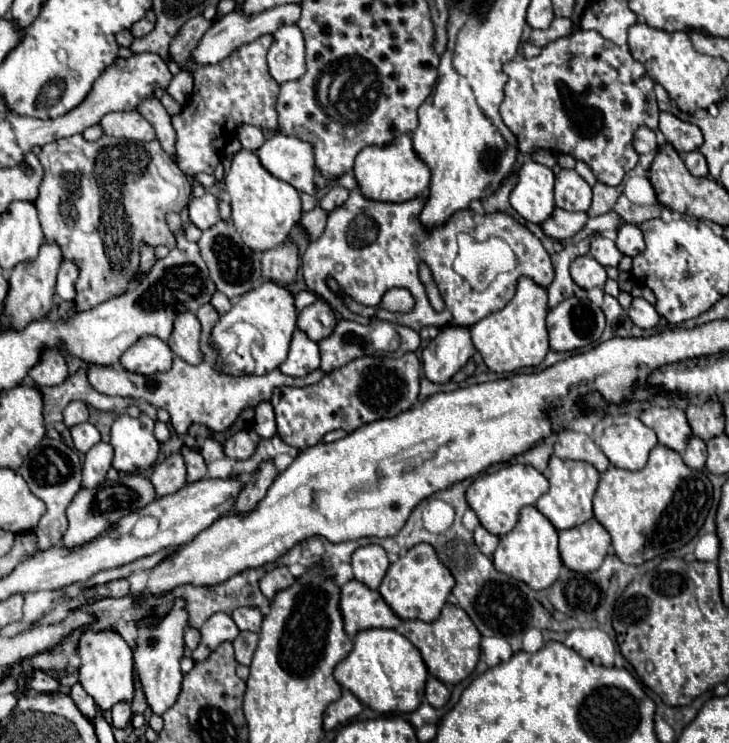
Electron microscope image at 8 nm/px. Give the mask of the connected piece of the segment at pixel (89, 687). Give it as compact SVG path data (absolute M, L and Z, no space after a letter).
M110 627L102 631L86 629L78 639L78 657L80 657L78 681L102 711L112 709L118 701L132 701L134 693L132 649L122 639L120 633L116 633Z

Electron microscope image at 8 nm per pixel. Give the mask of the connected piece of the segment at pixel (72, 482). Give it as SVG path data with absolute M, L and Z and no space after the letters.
M44 437L26 457L22 467L18 469L20 475L26 479L30 491L40 497L46 503L46 515L40 519L36 527L36 537L38 537L38 551L46 551L52 547L58 547L62 541L62 533L68 527L66 521L66 507L74 499L74 495L80 489L80 479L82 479L82 465L78 459L78 453L70 449L62 441L54 441Z

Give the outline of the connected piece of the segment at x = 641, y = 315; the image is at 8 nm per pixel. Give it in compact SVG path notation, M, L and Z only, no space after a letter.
M634 297L632 299L632 305L630 305L630 319L642 327L642 329L652 329L658 325L658 313L654 309L654 305L650 305L646 299L642 297Z

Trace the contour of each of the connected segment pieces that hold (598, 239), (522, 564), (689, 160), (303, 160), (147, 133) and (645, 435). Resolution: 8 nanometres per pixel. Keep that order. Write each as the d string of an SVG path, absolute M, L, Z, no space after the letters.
M596 235L594 239L592 239L592 247L590 247L590 255L600 263L600 265L604 265L604 267L618 267L618 263L622 261L622 253L618 251L618 247L616 247L616 243L614 241L610 241L610 239L606 239L606 237L602 237L602 235Z
M532 505L524 507L520 511L520 519L518 519L516 527L500 539L500 545L492 557L494 557L492 559L494 567L498 571L502 571L518 581L524 581L532 589L550 587L558 579L560 569L562 569L562 559L560 559L560 551L558 551L558 531L550 523L550 519L544 517Z
M690 151L690 153L686 153L684 163L686 163L688 171L690 171L694 177L706 177L706 175L708 175L708 163L706 163L706 159L704 159L704 155L702 155L700 151Z
M276 133L256 151L262 167L276 179L290 183L302 193L316 193L312 145L296 137Z
M114 111L106 113L100 121L106 135L134 139L134 141L152 141L156 139L154 127L138 111Z
M622 413L604 415L592 433L594 443L604 451L614 467L644 469L650 449L658 443L656 433L640 419Z

